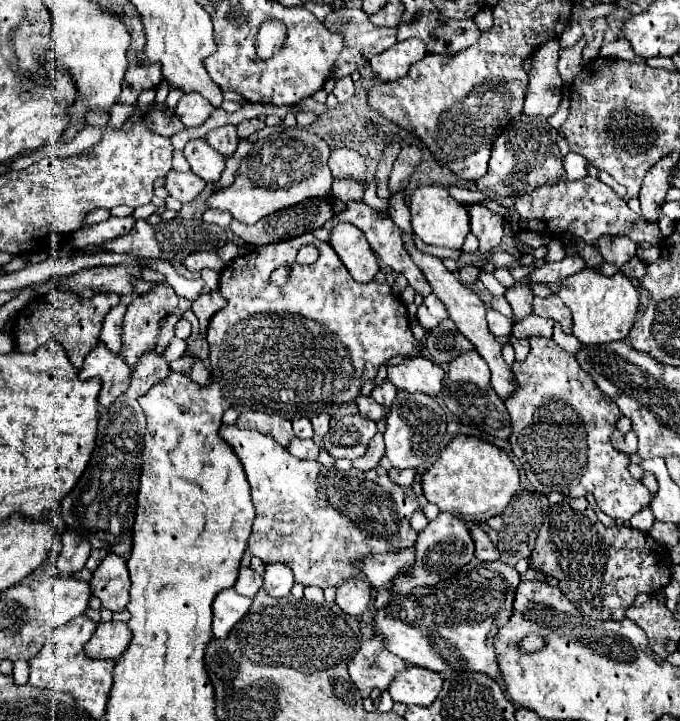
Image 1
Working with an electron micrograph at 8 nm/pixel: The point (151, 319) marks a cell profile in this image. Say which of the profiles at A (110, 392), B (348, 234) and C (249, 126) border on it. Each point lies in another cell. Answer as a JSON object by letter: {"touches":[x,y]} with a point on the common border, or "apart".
{"A":{"touches":[126,362]},"B":"apart","C":"apart"}

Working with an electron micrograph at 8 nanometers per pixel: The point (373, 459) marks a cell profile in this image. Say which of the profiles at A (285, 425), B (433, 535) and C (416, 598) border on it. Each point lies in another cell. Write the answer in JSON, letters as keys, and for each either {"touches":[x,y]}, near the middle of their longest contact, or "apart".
{"A":"apart","B":"apart","C":"apart"}

